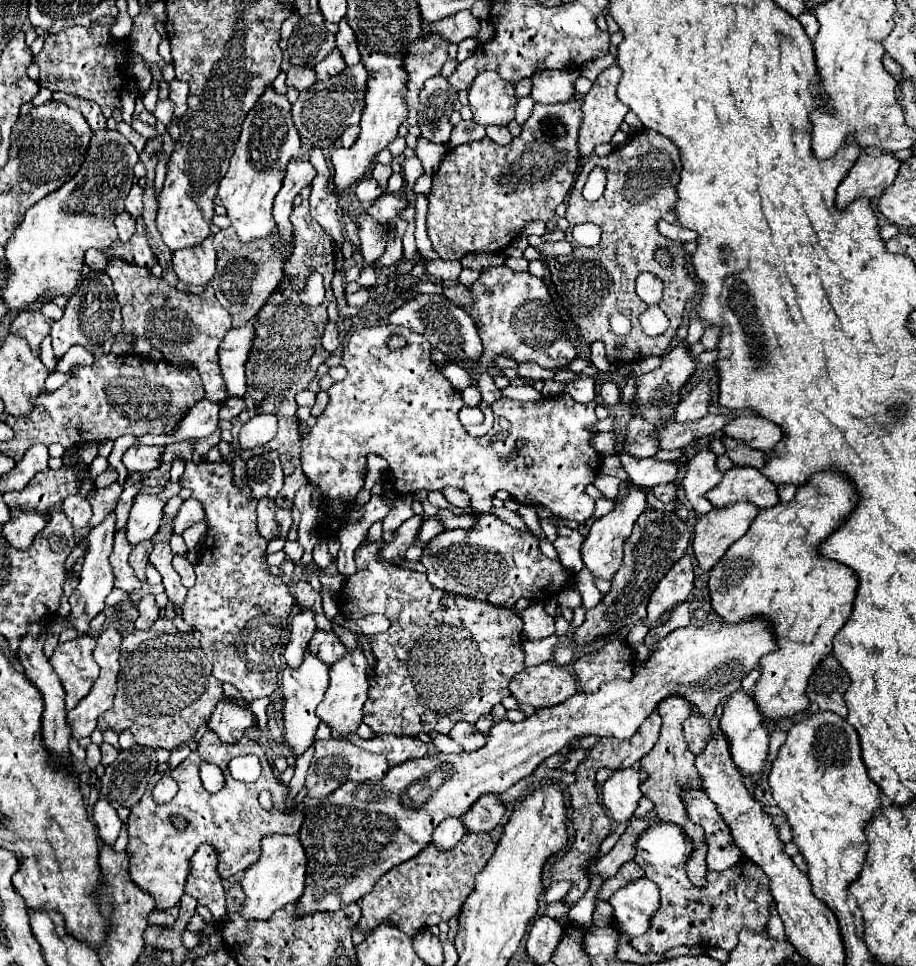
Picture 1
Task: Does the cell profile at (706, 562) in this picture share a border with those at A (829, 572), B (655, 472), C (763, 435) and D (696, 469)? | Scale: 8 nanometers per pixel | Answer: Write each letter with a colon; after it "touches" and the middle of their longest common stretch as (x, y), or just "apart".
A: touches (734, 541)
B: apart
C: apart
D: touches (706, 512)

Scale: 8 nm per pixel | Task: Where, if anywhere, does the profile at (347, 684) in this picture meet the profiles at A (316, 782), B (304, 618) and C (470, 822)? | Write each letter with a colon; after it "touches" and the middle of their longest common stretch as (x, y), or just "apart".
A: touches (340, 738)
B: apart
C: apart

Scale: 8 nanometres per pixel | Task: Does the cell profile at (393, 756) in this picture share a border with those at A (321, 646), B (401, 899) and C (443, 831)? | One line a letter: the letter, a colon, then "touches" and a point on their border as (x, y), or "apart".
A: apart
B: apart
C: apart

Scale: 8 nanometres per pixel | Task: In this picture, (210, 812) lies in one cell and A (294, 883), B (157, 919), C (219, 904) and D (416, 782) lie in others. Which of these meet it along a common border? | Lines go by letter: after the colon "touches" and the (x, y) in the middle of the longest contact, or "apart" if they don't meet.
A: touches (261, 847)
B: touches (165, 909)
C: touches (215, 863)
D: touches (300, 824)

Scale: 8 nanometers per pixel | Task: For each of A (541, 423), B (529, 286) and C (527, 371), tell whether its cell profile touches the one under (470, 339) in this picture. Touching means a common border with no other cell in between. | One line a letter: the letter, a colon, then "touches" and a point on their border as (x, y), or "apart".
A: touches (414, 331)
B: touches (478, 336)
C: apart

